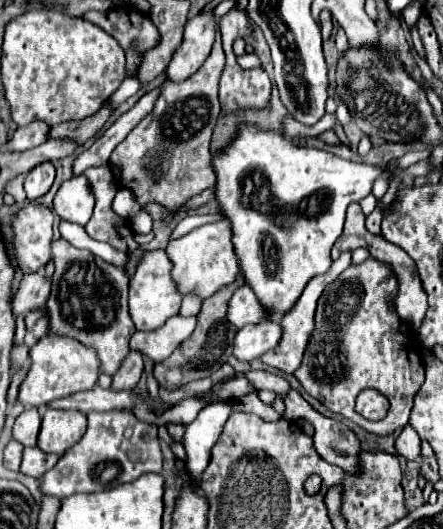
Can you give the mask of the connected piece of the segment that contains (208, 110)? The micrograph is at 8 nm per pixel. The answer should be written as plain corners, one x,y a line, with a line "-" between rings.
218,21
212,54
202,64
202,68
180,84
164,82
154,110
138,122
138,126
126,136
122,144
116,146
110,156
110,170
114,174
116,186
130,188
142,208
150,202
156,202
170,210
162,218
164,224
170,224
192,196
214,186
214,172
210,170
210,138
220,114
218,82
224,62
226,58

